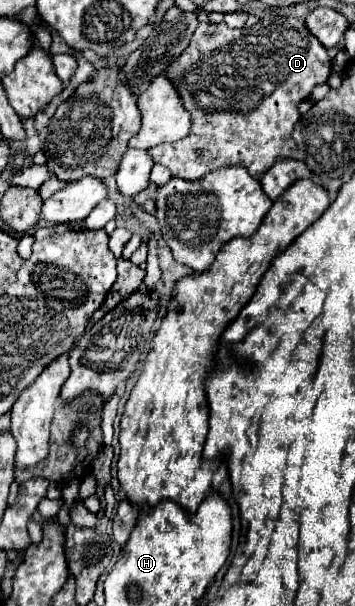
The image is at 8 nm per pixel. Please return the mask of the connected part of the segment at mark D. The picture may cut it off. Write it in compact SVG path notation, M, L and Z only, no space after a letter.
M272 16L264 18L252 28L232 30L226 24L202 22L186 52L170 64L166 76L178 88L186 110L192 114L192 130L176 144L162 144L150 148L154 164L162 164L172 172L172 178L198 180L212 170L226 166L244 166L252 178L260 180L270 166L280 158L304 160L304 154L294 146L292 130L300 118L298 104L310 96L316 84L328 82L332 74L332 60L326 48L306 30L302 18Z

